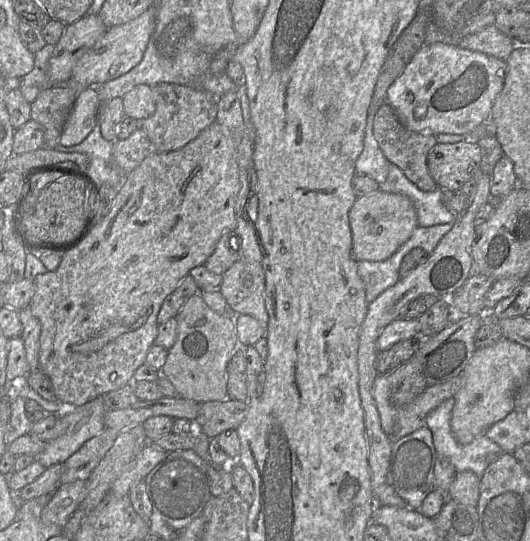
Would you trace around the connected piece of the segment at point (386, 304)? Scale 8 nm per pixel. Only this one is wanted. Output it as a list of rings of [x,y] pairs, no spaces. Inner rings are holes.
[[[484,172],[476,180],[476,192],[469,197],[468,207],[456,215],[452,229],[440,240],[435,250],[425,263],[417,265],[406,277],[387,288],[374,301],[369,303],[367,316],[360,330],[358,348],[359,389],[362,406],[365,412],[365,426],[369,428],[374,421],[377,407],[374,403],[373,386],[379,373],[376,369],[378,357],[377,340],[383,329],[393,320],[400,317],[401,310],[411,300],[426,294],[438,297],[449,297],[459,289],[474,272],[471,256],[472,242],[475,236],[474,219],[479,209],[488,202],[491,176]]]

